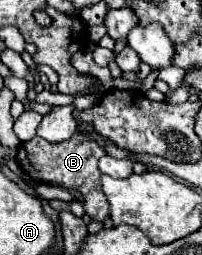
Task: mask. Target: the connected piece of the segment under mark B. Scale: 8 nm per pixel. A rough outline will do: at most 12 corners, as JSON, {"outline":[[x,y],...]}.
{"outline":[[36,136],[16,161],[36,183],[78,191],[86,213],[104,223],[98,143]]}

